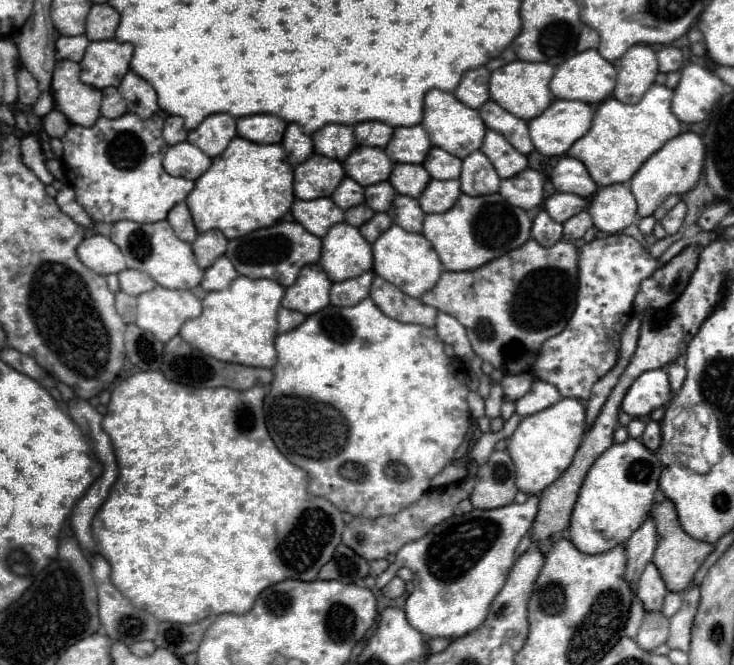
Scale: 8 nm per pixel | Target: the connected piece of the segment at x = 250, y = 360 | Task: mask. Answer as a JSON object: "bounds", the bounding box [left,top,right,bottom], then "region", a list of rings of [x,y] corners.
{"bounds":[171,275,285,367],"region":[[[239,275],[233,281],[233,289],[223,289],[223,291],[205,291],[201,283],[193,289],[171,289],[171,291],[191,291],[199,301],[201,301],[201,315],[195,319],[189,319],[181,327],[181,337],[191,343],[197,351],[203,351],[205,355],[211,355],[219,361],[227,363],[241,363],[241,365],[251,365],[251,367],[273,367],[275,365],[275,335],[277,335],[277,309],[281,305],[285,289],[275,283],[273,279],[247,279]]]}

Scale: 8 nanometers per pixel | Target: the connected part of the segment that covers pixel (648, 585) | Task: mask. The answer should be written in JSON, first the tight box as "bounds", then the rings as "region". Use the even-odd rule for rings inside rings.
{"bounds":[637,563,667,611],"region":[[[649,563],[637,583],[637,595],[643,601],[643,607],[647,611],[659,611],[663,605],[663,599],[667,595],[667,587],[659,575],[659,569]]]}

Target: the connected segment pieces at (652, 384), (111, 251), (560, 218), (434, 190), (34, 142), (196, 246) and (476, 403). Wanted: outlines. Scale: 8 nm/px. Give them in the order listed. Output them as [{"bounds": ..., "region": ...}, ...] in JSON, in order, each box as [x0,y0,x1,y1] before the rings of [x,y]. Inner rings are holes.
[{"bounds":[621,369,673,417],"region":[[[663,369],[645,371],[629,387],[621,409],[631,417],[647,417],[651,411],[665,407],[673,393],[669,387],[667,373]]]},{"bounds":[77,235,127,275],"region":[[[105,235],[85,237],[83,243],[77,247],[77,255],[83,265],[87,265],[91,271],[95,271],[99,275],[119,273],[119,271],[127,269],[123,253]]]},{"bounds":[545,193,587,223],"region":[[[553,193],[545,201],[545,211],[557,223],[565,223],[569,217],[581,213],[585,207],[587,207],[587,201],[579,195],[571,195],[571,193]]]},{"bounds":[419,179,461,213],"region":[[[431,179],[429,185],[425,187],[423,195],[419,197],[419,205],[425,213],[443,213],[457,203],[459,195],[461,195],[459,181],[455,181],[455,179],[451,179],[451,181]]]},{"bounds":[21,133,53,185],"region":[[[28,133],[21,139],[21,157],[23,157],[23,165],[27,169],[31,169],[39,181],[43,185],[49,185],[53,181],[51,173],[47,171],[45,167],[45,157],[43,157],[43,151],[41,151],[41,143],[39,143],[39,135],[37,133]]]},{"bounds":[193,231,227,269],"region":[[[207,231],[199,233],[193,241],[193,253],[197,257],[197,265],[207,269],[217,257],[221,257],[227,249],[227,239],[221,231]]]},{"bounds":[469,391,485,419],"region":[[[477,391],[469,393],[469,409],[471,409],[471,415],[475,419],[479,419],[479,417],[485,415],[485,401],[483,401],[483,397]]]}]

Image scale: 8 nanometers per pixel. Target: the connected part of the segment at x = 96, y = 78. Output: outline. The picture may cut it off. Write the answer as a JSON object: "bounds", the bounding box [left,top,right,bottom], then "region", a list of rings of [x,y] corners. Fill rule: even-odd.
{"bounds":[81,39,131,89],"region":[[[115,39],[89,43],[87,53],[81,61],[83,83],[97,89],[119,87],[123,75],[129,71],[131,55],[131,43],[119,43]]]}

